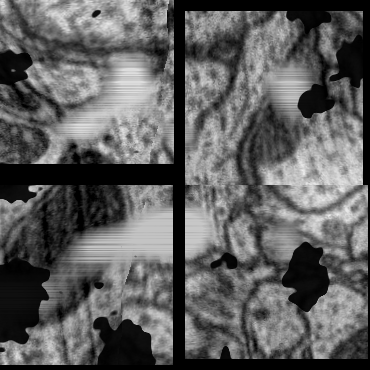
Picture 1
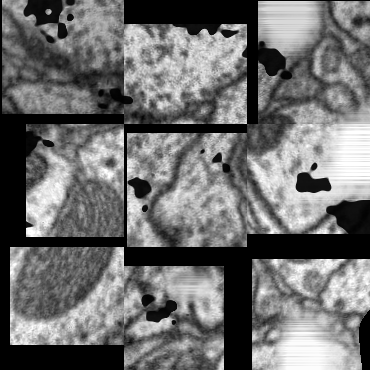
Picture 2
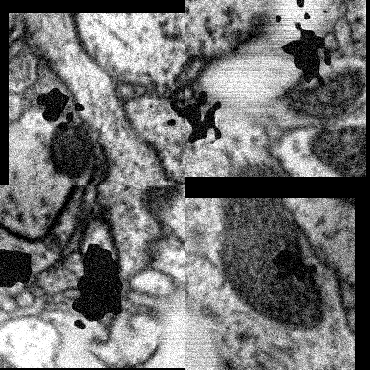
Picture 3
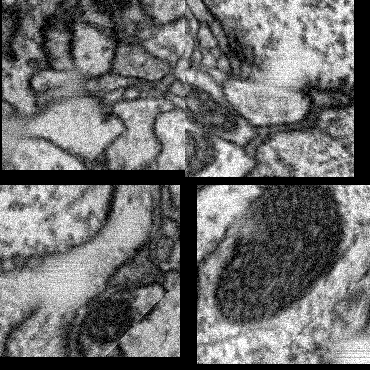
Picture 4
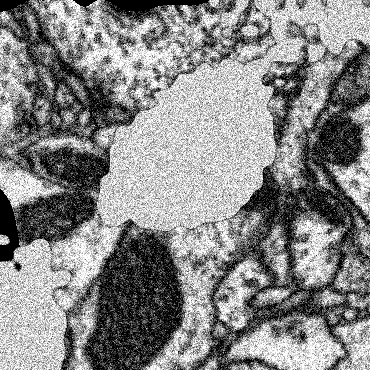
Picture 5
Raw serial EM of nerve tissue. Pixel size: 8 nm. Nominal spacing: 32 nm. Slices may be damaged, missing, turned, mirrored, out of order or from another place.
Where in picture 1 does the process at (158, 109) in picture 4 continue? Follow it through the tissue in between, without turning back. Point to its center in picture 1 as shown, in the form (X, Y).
(283, 326)

